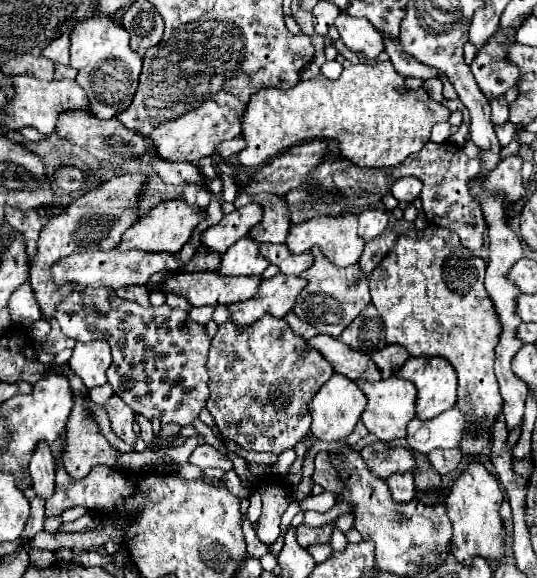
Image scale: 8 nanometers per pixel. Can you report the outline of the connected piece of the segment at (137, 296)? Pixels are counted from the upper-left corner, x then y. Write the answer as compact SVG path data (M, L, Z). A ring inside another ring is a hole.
M130 286L130 288L118 288L116 294L122 298L122 300L132 300L140 306L150 306L150 300L148 300L148 290L144 286Z

